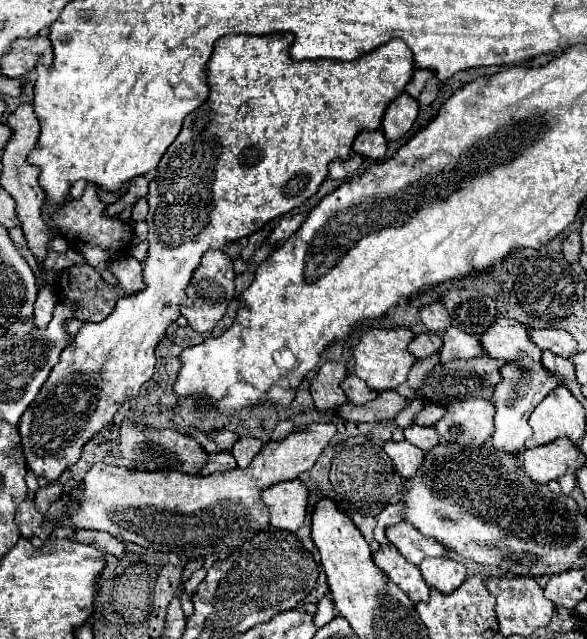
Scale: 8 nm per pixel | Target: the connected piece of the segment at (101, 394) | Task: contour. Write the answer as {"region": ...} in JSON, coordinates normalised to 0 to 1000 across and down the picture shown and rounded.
{"region":[[[497,50],[387,55],[368,66],[354,97],[358,150],[337,172],[313,185],[310,207],[283,235],[266,275],[256,282],[249,451],[228,463],[204,466],[181,501],[167,507],[147,504],[133,516],[119,541],[106,548],[102,567],[89,576],[78,601],[72,601],[72,613],[65,613],[58,632],[37,648],[37,701],[61,745],[75,742],[82,754],[92,754],[112,732],[129,726],[136,701],[160,679],[174,676],[191,660],[198,642],[215,626],[232,623],[239,604],[259,592],[266,573],[262,548],[279,529],[283,513],[303,501],[307,479],[320,476],[317,448],[344,397],[433,366],[460,344],[477,341],[535,307],[555,279],[559,257],[572,247],[589,250],[600,241],[600,222],[617,200],[647,200],[654,169],[688,144],[705,119],[702,81],[678,59],[600,97],[559,91],[504,97],[494,88],[497,66]]]}

